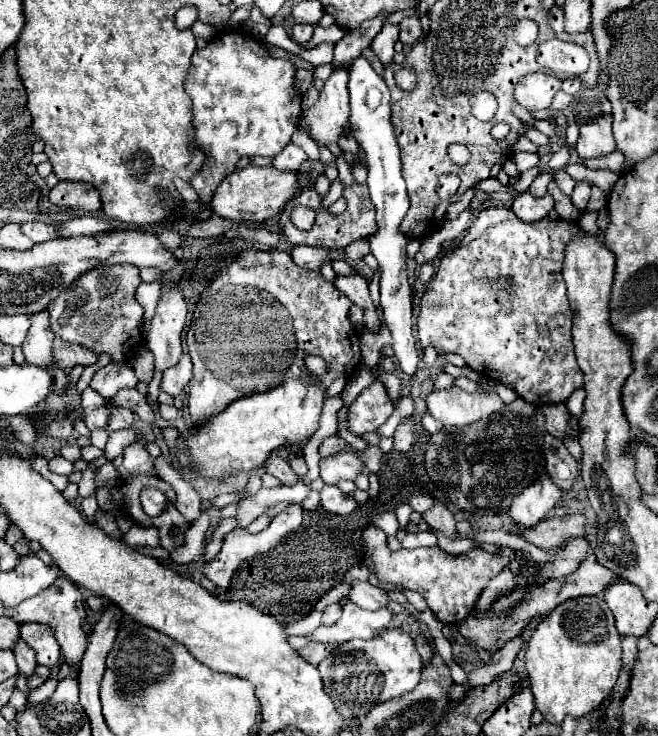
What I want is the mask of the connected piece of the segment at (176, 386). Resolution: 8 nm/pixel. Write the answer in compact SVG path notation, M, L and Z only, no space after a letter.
M184 353L174 367L164 371L160 389L166 391L168 395L176 397L176 395L182 393L182 389L188 385L190 379L192 379L192 361L190 361L190 355Z

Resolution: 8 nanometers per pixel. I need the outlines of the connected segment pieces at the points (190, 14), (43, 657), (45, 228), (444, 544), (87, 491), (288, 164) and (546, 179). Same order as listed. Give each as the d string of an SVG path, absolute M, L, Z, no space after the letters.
M192 5L180 9L180 11L174 15L174 23L178 29L190 29L197 19L197 10Z
M24 623L20 629L22 639L36 651L36 661L38 665L46 667L58 667L58 657L60 657L60 645L54 639L52 631L46 625L38 623Z
M30 221L30 223L20 223L20 229L26 237L30 237L34 243L42 243L54 237L60 237L60 231L48 223L40 223L40 221Z
M432 529L431 532L437 537L439 547L450 554L466 553L477 543L476 541L470 539L451 540L444 537L444 535L436 529Z
M87 468L82 472L82 479L78 484L78 493L81 497L86 498L95 493L94 478L96 470L93 468Z
M294 143L286 145L282 149L282 153L272 159L276 169L294 169L294 171L298 171L304 161L306 161L306 153L300 147L296 147Z
M540 173L534 181L532 181L532 185L530 185L530 189L528 189L528 193L530 195L534 195L534 197L542 197L542 195L546 195L546 187L548 187L548 183L550 183L550 179L552 179L552 175L550 173Z

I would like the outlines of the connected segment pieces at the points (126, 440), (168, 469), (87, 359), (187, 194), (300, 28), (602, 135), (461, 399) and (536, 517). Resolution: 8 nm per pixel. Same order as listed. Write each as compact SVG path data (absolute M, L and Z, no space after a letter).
M130 427L130 429L122 429L122 431L110 431L110 437L108 437L108 443L106 443L106 457L112 461L116 455L122 455L124 449L136 441L140 441L142 435Z
M164 457L156 459L156 469L160 473L160 479L166 479L174 489L176 489L176 509L188 519L188 521L196 521L200 515L200 497L198 493L192 489L192 485L172 467L166 463Z
M60 337L54 339L52 353L54 353L54 365L58 369L62 369L66 375L72 371L72 367L76 367L76 365L88 367L88 365L96 363L96 359L98 359L96 353L92 353L90 349L74 345L74 343L66 343Z
M174 179L174 185L176 185L176 189L178 189L178 193L180 193L180 197L184 201L196 201L198 199L198 195L194 193L194 189L192 189L190 183L186 183L182 179Z
M294 25L292 27L292 35L290 35L296 43L306 43L312 37L312 25Z
M600 87L582 89L572 103L572 111L576 123L580 125L580 137L576 143L576 153L580 159L604 157L616 151L610 101Z
M450 387L444 391L434 391L426 399L428 411L432 417L444 423L444 427L458 427L458 425L468 425L474 423L482 417L488 417L496 411L502 409L502 399L496 393L466 393L460 387Z
M544 471L542 477L530 485L530 489L524 489L518 497L514 497L510 515L520 527L534 527L550 513L560 497L562 489L550 479L548 471Z

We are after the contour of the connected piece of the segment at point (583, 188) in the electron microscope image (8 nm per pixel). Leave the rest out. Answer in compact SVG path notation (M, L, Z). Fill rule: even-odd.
M576 183L572 195L570 195L570 201L572 205L578 209L578 211L584 211L586 205L588 205L588 199L590 199L590 185L588 183Z

